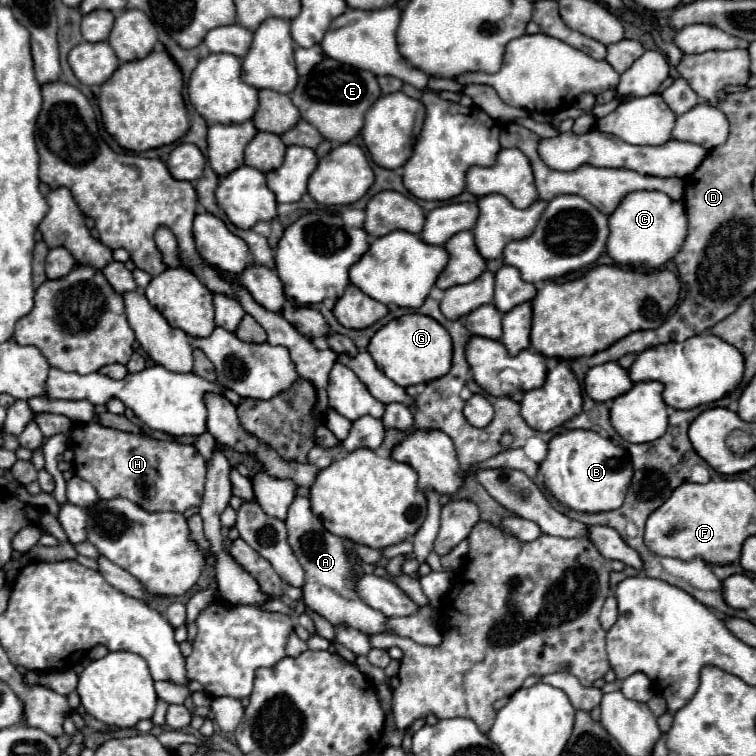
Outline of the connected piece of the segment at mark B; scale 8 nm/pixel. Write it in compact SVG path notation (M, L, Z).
M568 430L564 434L554 436L548 442L548 456L540 464L540 472L544 476L544 486L550 490L550 494L564 506L580 510L580 512L606 512L616 510L624 502L626 488L632 480L632 462L628 460L628 454L624 448L614 446L610 440L602 438L594 430Z

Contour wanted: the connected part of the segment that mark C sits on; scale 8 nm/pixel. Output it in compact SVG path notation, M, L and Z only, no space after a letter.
M638 190L638 192L632 192L632 194L628 194L628 196L624 196L624 200L622 200L622 202L620 202L620 204L618 204L618 208L616 208L616 210L614 210L614 212L612 212L612 214L610 214L610 218L608 218L608 228L610 228L610 234L608 234L608 240L606 240L606 252L608 252L608 256L610 256L610 258L612 258L612 260L614 260L614 262L618 262L618 264L619 264L619 265L622 265L622 266L625 266L625 264L626 264L626 266L631 266L631 267L632 267L632 268L634 268L634 267L636 267L636 266L637 266L637 265L639 265L639 264L644 264L644 266L643 266L643 265L642 265L642 266L640 266L640 267L645 267L645 266L648 266L648 268L658 268L658 266L662 266L662 264L666 264L666 262L668 262L668 260L670 260L670 258L674 258L674 256L676 256L676 252L678 252L678 250L680 250L680 246L682 246L682 242L684 242L684 236L686 236L686 212L684 212L684 204L682 204L682 202L676 202L676 200L672 200L672 198L670 198L670 196L666 196L666 194L664 194L664 192L650 192L650 190Z

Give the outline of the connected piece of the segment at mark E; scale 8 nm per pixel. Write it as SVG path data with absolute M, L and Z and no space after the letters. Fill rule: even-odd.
M324 58L308 76L302 76L296 88L288 94L292 104L300 110L300 118L308 120L320 130L320 134L336 144L354 140L364 124L364 112L376 102L380 94L378 80L368 70L358 70L346 64L340 64L332 58Z

